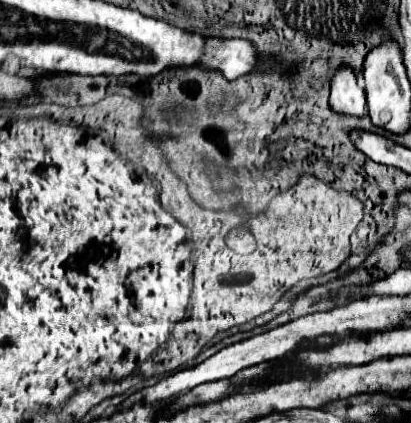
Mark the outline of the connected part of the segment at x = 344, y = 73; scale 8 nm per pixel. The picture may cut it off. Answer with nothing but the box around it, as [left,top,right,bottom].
[330,66,366,118]

